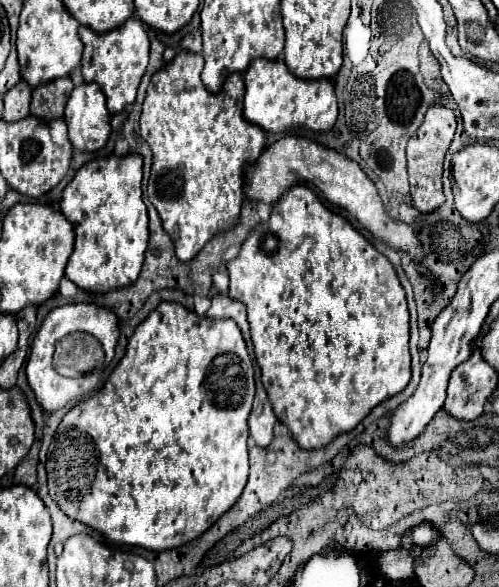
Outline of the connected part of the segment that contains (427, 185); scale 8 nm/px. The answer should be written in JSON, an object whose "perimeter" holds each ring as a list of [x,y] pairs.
{"perimeter":[[[431,106],[425,114],[423,124],[419,126],[419,130],[409,138],[407,144],[407,162],[409,162],[409,184],[411,184],[411,198],[413,198],[413,206],[421,212],[421,214],[429,214],[437,208],[443,206],[445,196],[443,196],[443,184],[441,184],[441,176],[443,176],[443,160],[445,154],[453,142],[455,136],[455,114],[445,108],[445,106]]]}

